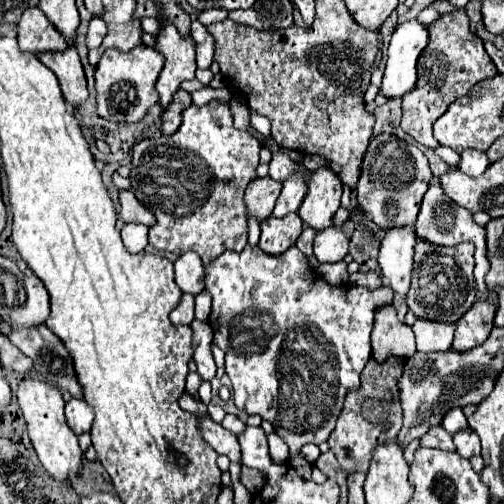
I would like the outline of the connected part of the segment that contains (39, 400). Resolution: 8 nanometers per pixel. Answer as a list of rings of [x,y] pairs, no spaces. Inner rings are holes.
[[[35,378],[21,380],[19,390],[17,390],[17,402],[19,402],[19,408],[21,408],[23,418],[27,422],[29,438],[35,446],[35,452],[37,452],[43,468],[55,480],[73,480],[73,478],[77,478],[79,470],[81,470],[83,452],[77,444],[77,436],[67,426],[67,420],[65,420],[65,414],[63,414],[65,400],[63,400],[59,388],[55,384],[35,380]]]

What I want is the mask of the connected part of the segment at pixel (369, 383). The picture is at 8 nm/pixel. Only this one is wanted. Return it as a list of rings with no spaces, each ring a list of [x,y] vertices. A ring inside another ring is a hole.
[[[371,358],[361,374],[361,388],[347,394],[337,426],[327,440],[329,448],[333,450],[341,468],[347,474],[367,472],[373,450],[381,442],[397,438],[397,432],[401,430],[401,402],[397,392],[397,378],[403,374],[403,364],[403,358],[399,362],[395,358],[389,358],[385,364],[377,364]]]

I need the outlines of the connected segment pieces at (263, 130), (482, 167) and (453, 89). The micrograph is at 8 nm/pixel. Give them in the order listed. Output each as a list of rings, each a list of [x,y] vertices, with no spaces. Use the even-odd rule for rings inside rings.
[[[249,108],[249,111],[252,126],[265,137],[272,137],[270,120],[268,118],[264,118],[265,116],[259,115],[251,108]]]
[[[465,150],[461,154],[459,170],[467,172],[469,176],[481,176],[487,170],[489,164],[491,162],[489,162],[489,158],[487,158],[485,152],[481,152],[481,150]]]
[[[457,10],[457,12],[453,12],[453,14],[445,14],[445,16],[441,16],[441,18],[439,18],[439,20],[437,20],[437,22],[433,22],[433,24],[429,24],[429,38],[431,38],[431,40],[429,40],[429,46],[427,46],[427,48],[425,48],[425,52],[423,52],[423,54],[421,54],[421,60],[419,60],[419,64],[417,64],[417,76],[419,76],[419,78],[417,78],[417,88],[415,88],[415,90],[413,90],[413,92],[407,92],[407,94],[405,94],[405,96],[403,96],[403,118],[401,118],[401,128],[403,128],[403,130],[405,130],[405,132],[407,132],[407,134],[409,134],[409,136],[411,136],[411,138],[413,138],[413,140],[417,140],[417,142],[419,142],[419,144],[423,144],[423,146],[427,146],[427,148],[431,148],[431,150],[435,150],[435,148],[437,148],[437,146],[439,146],[439,144],[437,144],[437,140],[435,140],[435,136],[433,136],[433,124],[435,124],[435,120],[437,120],[437,118],[439,118],[439,116],[443,116],[443,114],[445,114],[445,112],[447,112],[447,108],[449,108],[449,104],[451,104],[451,102],[455,102],[455,100],[457,100],[457,98],[459,98],[459,96],[463,96],[463,94],[465,94],[465,92],[469,92],[469,90],[471,90],[471,88],[473,88],[473,86],[475,86],[475,84],[477,84],[477,82],[481,82],[481,80],[487,80],[487,78],[493,78],[493,76],[495,76],[495,74],[497,74],[497,68],[495,68],[495,64],[493,64],[493,60],[491,60],[491,58],[489,58],[489,54],[487,54],[487,52],[485,52],[485,48],[483,48],[483,40],[481,40],[481,38],[477,38],[477,36],[475,36],[475,34],[471,34],[471,30],[469,30],[469,18],[467,18],[467,14],[465,14],[465,10]],[[421,92],[427,92],[427,96],[425,96],[425,106],[421,106]],[[415,110],[417,110],[417,112],[419,112],[419,110],[423,110],[423,116],[421,116],[421,118],[419,118],[419,116],[417,116],[417,138],[415,138],[415,126],[413,126],[413,112],[415,112]],[[419,124],[425,124],[425,126],[427,126],[427,132],[429,132],[429,134],[431,134],[431,136],[433,136],[433,138],[419,138],[419,132],[423,132],[423,128],[421,128],[421,130],[419,130]]]

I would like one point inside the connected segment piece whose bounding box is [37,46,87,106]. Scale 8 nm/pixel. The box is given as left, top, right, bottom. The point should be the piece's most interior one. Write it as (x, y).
(66, 64)

